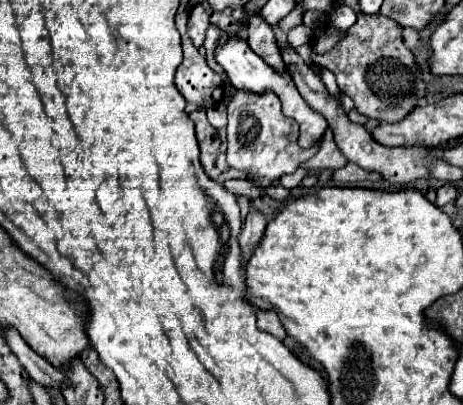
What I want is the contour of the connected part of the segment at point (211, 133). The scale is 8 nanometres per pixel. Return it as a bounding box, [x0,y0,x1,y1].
[189,108,221,172]

